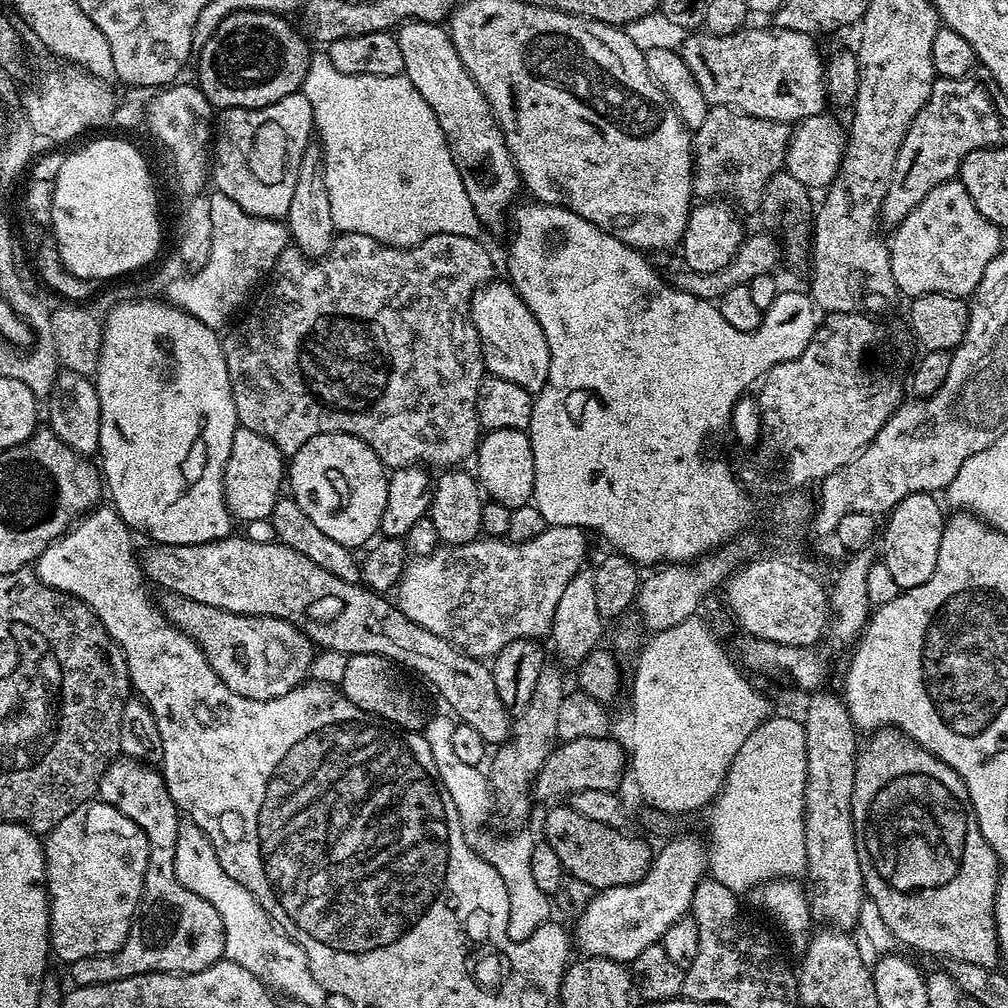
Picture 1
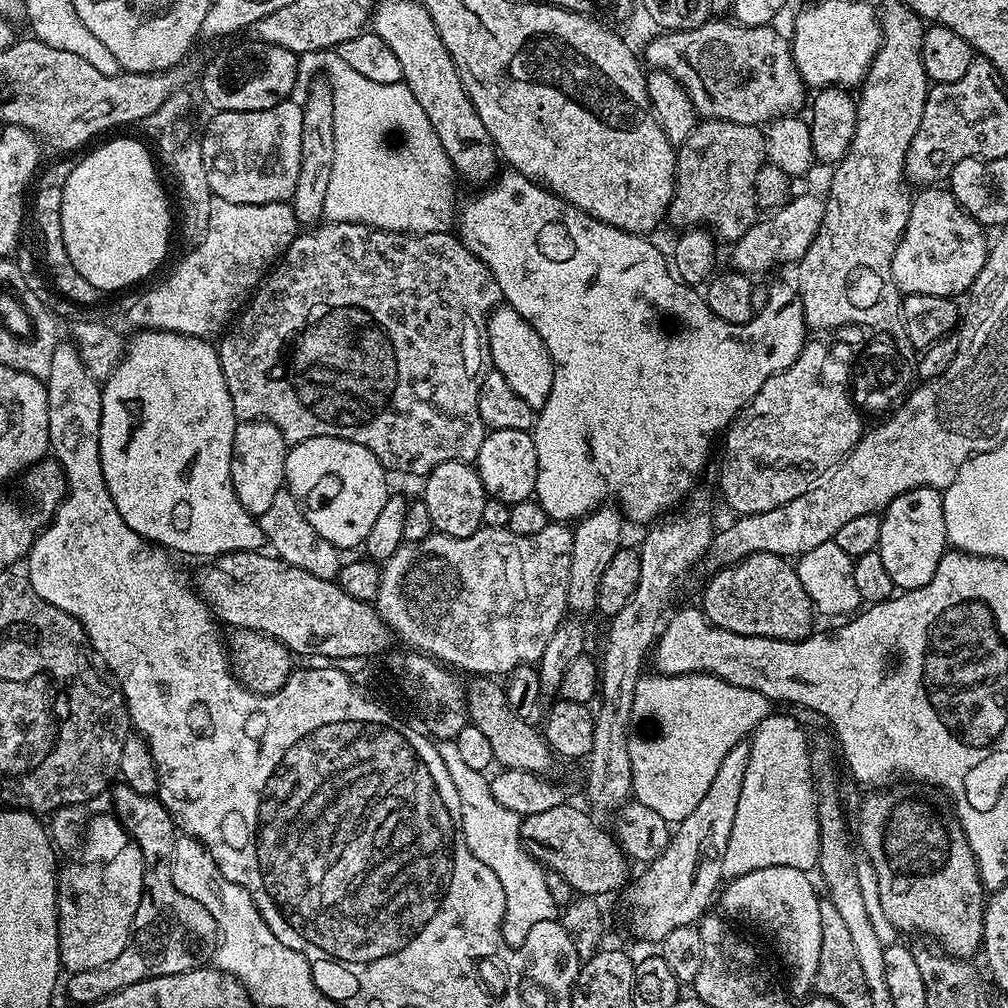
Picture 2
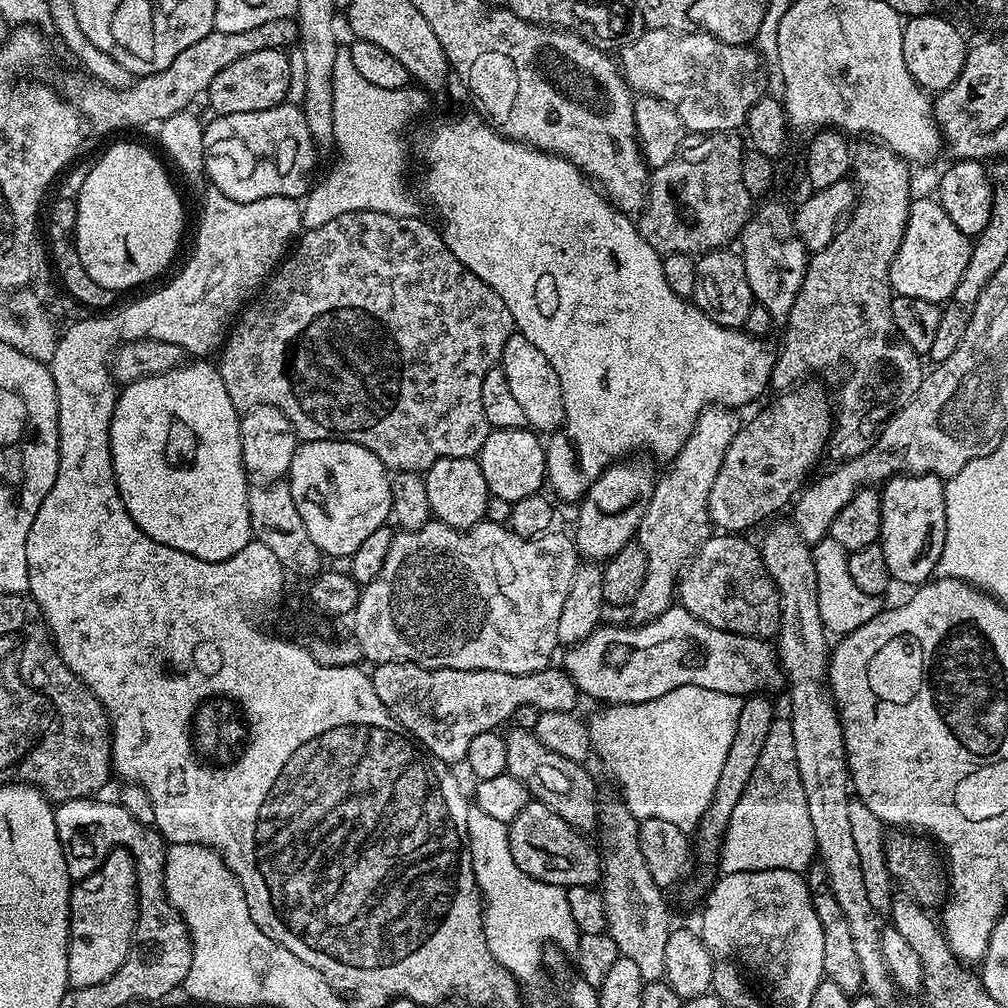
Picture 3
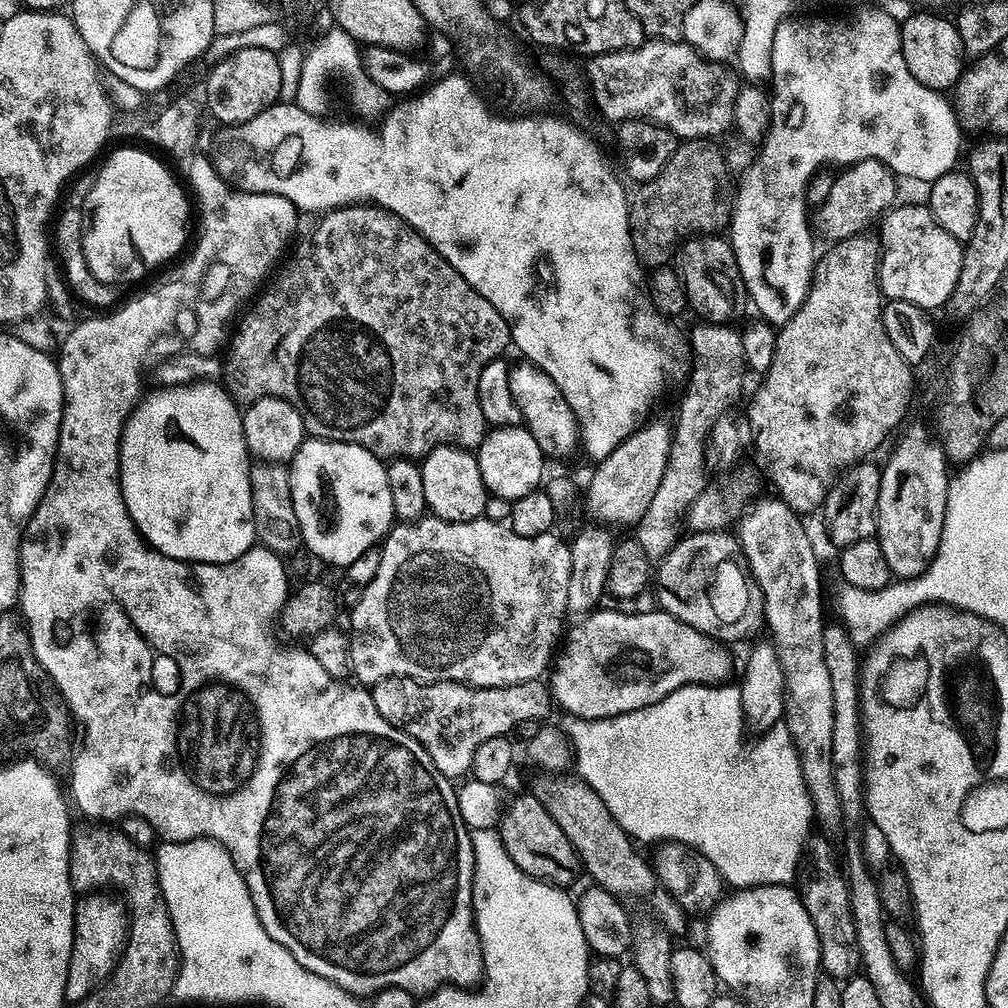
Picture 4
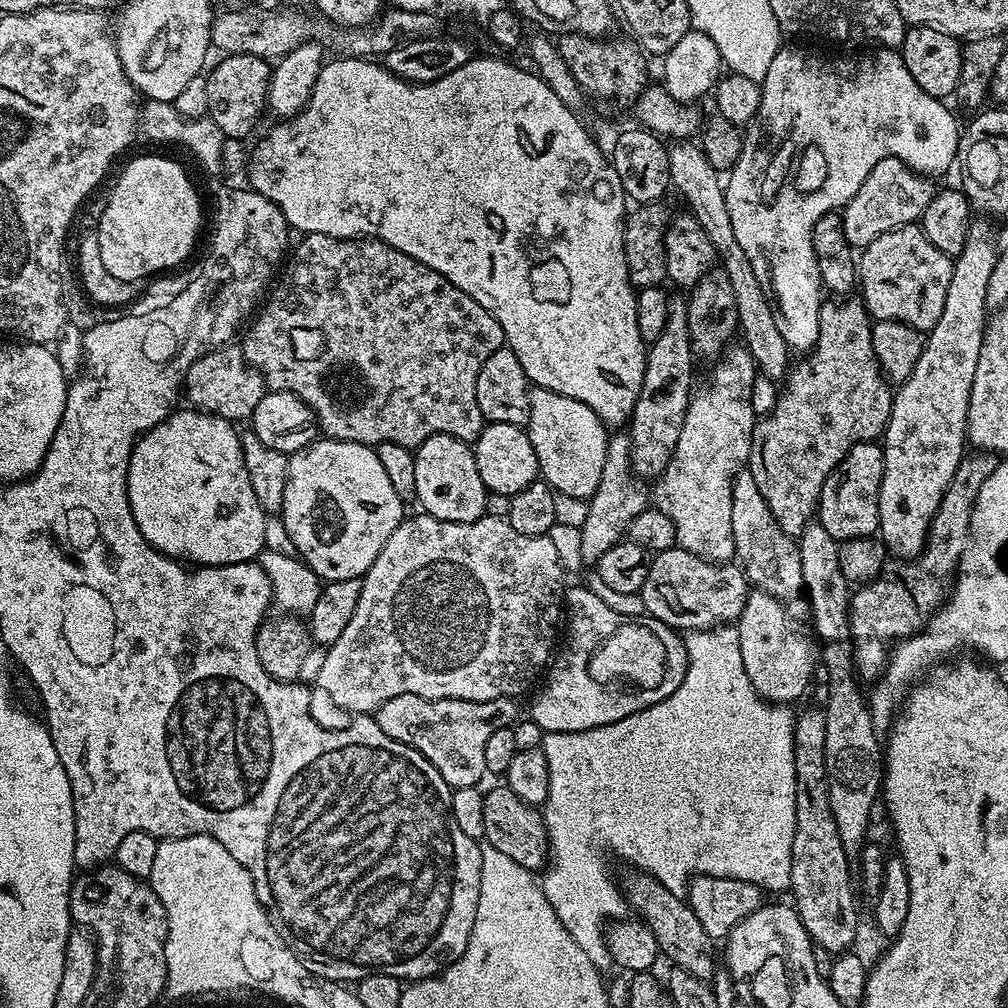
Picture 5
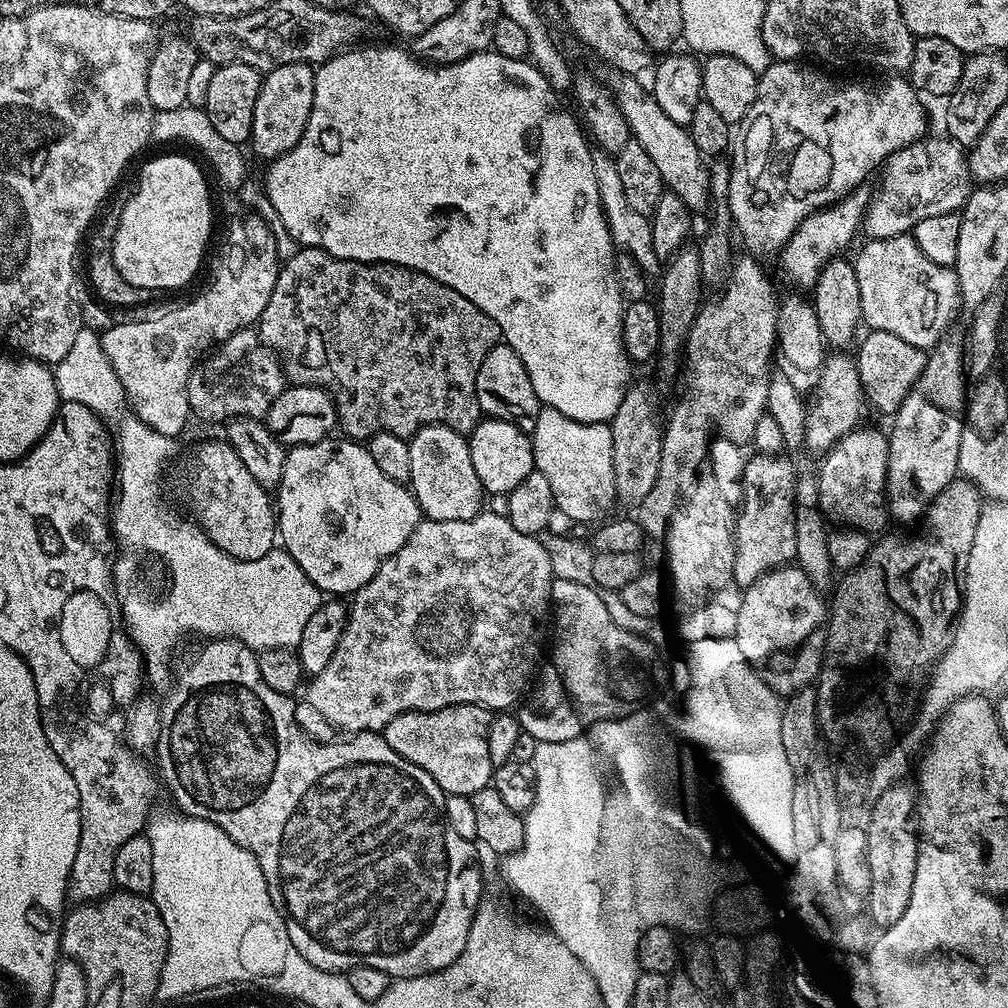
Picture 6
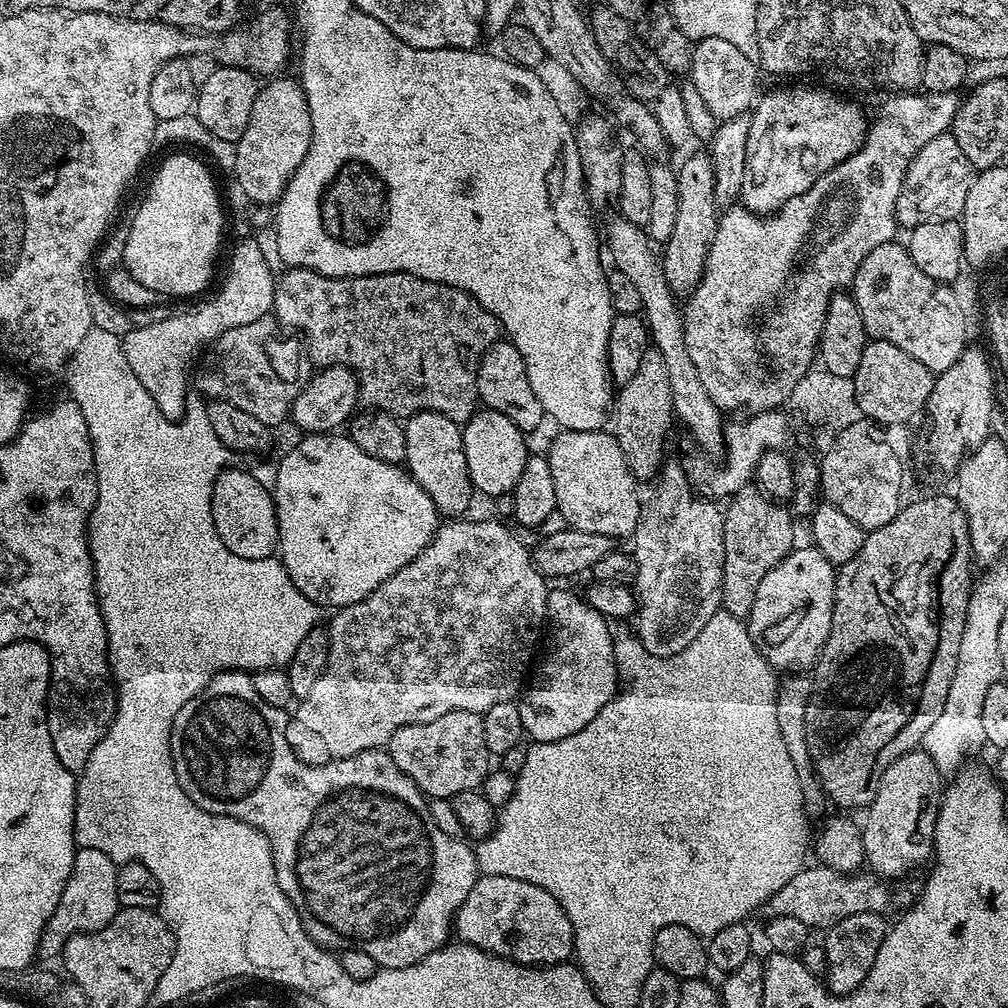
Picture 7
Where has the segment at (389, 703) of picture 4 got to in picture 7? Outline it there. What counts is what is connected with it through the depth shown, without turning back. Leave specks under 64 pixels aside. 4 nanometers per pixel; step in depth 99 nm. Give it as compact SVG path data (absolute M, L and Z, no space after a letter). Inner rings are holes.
M454 710L450 714L442 714L442 718L434 718L434 722L402 726L388 739L386 750L394 766L405 772L418 785L425 797L437 800L448 800L463 792L479 789L490 771L490 757L486 750L486 742L482 738L482 715L470 710Z

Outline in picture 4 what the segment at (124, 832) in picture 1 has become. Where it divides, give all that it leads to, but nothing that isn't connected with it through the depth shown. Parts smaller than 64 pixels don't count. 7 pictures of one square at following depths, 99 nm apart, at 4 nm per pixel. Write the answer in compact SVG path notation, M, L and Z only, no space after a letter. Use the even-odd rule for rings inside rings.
M88 894L76 906L76 937L72 943L70 966L66 970L65 1001L74 1006L86 999L92 989L101 983L102 977L111 976L118 963L122 945L126 939L126 912L117 900L110 900L106 894Z

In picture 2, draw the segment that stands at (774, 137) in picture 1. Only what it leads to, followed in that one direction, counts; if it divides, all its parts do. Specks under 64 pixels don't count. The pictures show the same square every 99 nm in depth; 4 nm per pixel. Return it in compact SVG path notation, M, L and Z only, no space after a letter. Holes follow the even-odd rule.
M701 119L696 125L694 134L690 134L690 138L686 138L686 142L679 145L675 170L676 193L672 195L667 219L673 220L680 230L689 226L704 225L713 237L721 241L724 239L728 240L727 242L734 242L742 238L742 234L746 234L746 230L750 230L750 226L758 219L754 178L765 163L766 132L763 127L755 124L744 125L742 122Z

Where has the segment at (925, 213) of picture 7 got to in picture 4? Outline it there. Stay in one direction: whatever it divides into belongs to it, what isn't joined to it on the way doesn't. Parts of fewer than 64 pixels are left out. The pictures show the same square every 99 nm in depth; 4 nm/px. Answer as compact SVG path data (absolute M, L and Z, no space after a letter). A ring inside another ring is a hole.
M878 159L863 160L841 172L844 173L831 181L832 192L822 208L824 230L834 242L865 233L867 227L873 227L898 200L897 177Z

